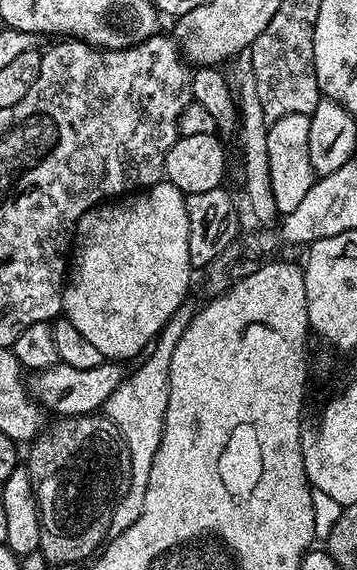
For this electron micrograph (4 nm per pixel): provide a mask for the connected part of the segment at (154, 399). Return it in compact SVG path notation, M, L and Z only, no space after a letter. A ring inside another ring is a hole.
M181 307L172 314L169 322L155 337L149 351L138 361L139 369L132 376L131 373L124 375L122 383L117 386L117 390L113 390L113 394L109 394L101 409L102 415L108 416L123 436L131 463L129 487L115 505L113 524L119 530L133 526L141 514L141 506L145 506L149 466L153 466L153 454L157 454L157 446L161 446L165 410L169 402L169 362L173 362L173 350L177 350L177 342L181 342L181 334L185 334L191 321L193 312L189 308Z

